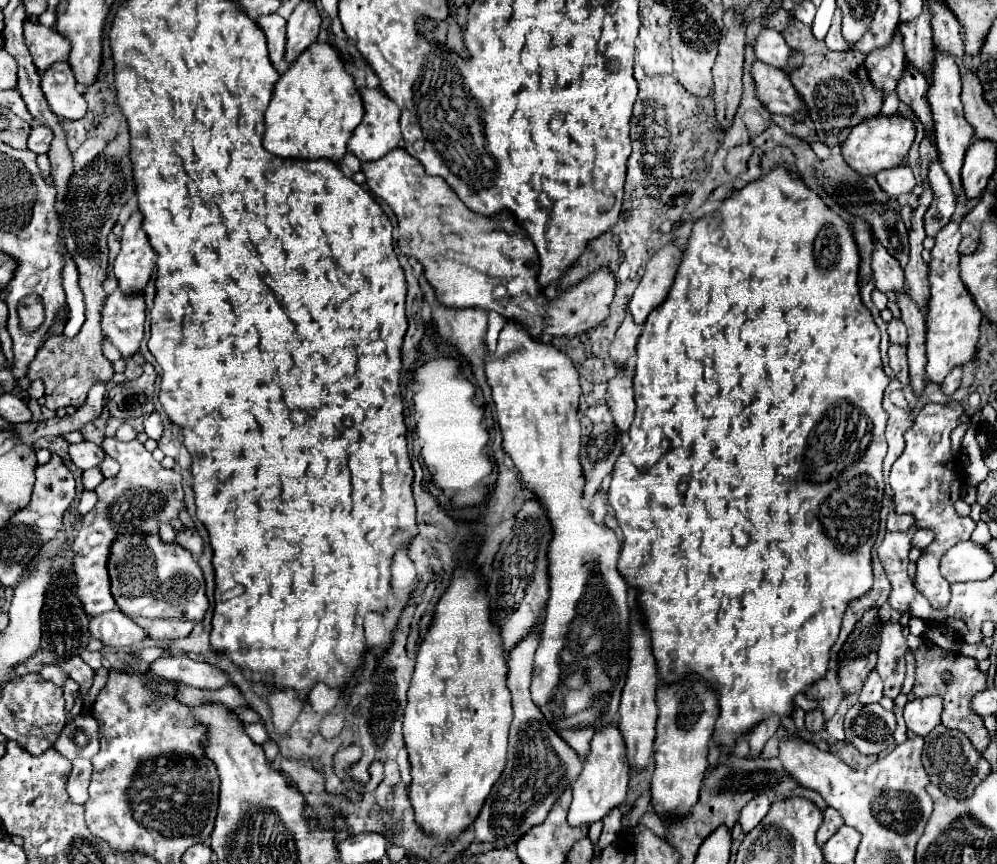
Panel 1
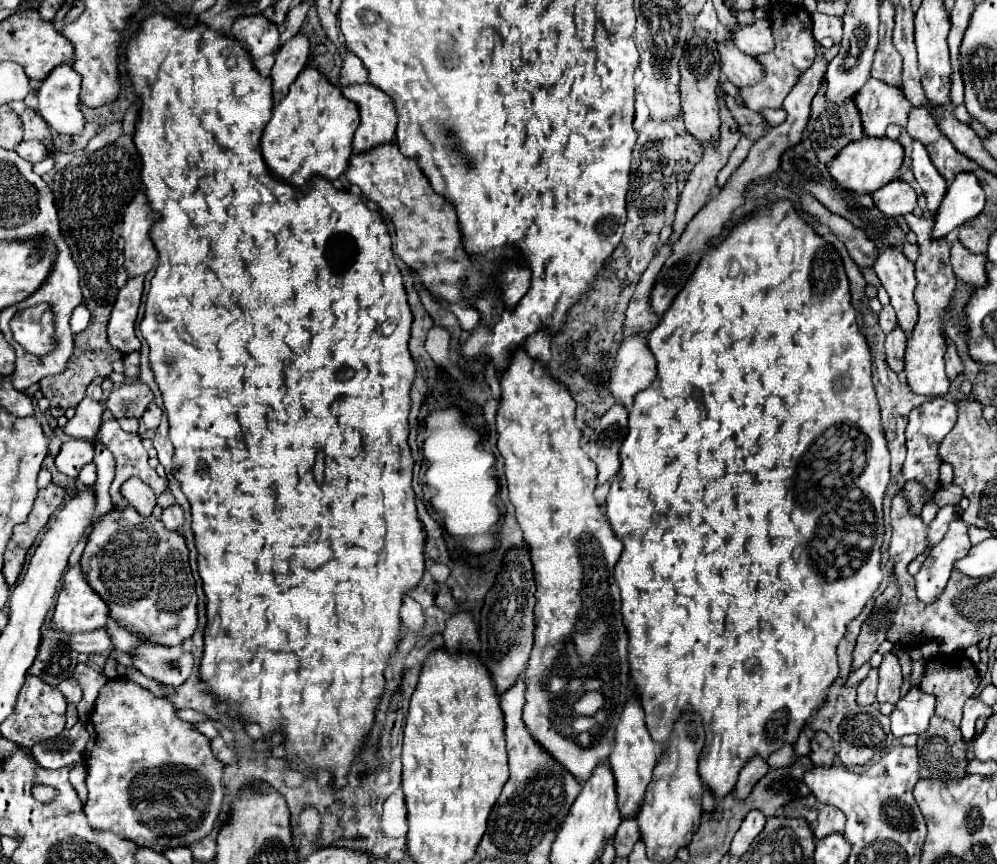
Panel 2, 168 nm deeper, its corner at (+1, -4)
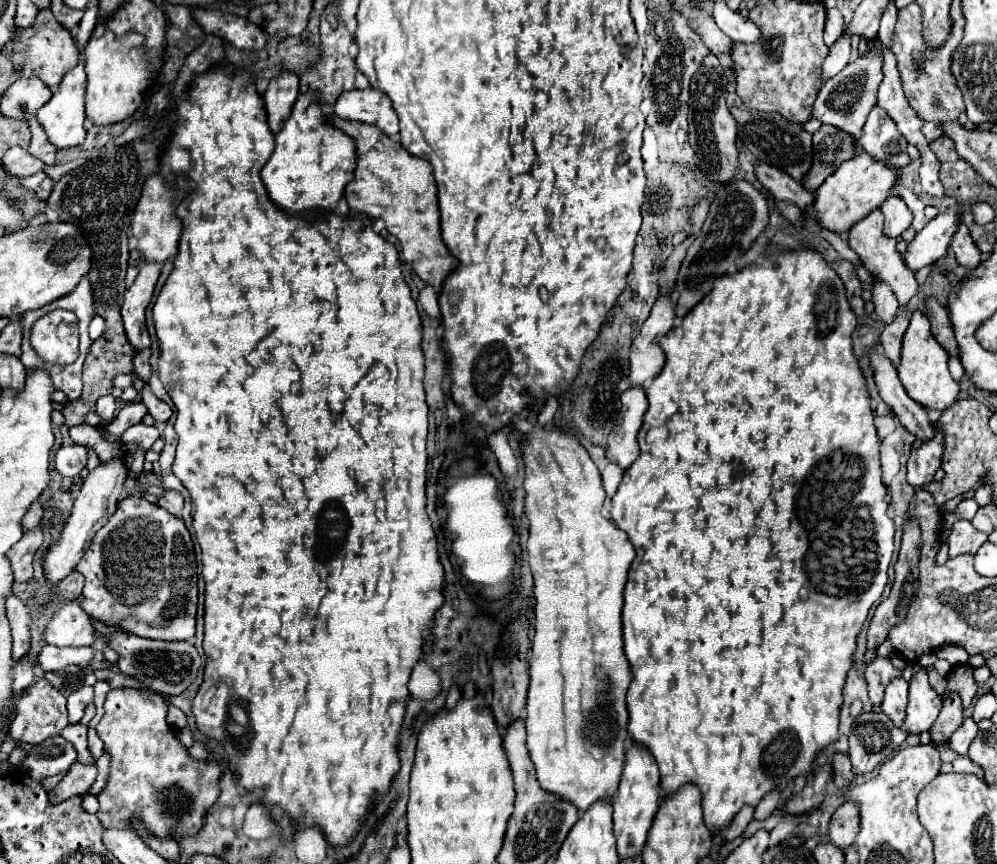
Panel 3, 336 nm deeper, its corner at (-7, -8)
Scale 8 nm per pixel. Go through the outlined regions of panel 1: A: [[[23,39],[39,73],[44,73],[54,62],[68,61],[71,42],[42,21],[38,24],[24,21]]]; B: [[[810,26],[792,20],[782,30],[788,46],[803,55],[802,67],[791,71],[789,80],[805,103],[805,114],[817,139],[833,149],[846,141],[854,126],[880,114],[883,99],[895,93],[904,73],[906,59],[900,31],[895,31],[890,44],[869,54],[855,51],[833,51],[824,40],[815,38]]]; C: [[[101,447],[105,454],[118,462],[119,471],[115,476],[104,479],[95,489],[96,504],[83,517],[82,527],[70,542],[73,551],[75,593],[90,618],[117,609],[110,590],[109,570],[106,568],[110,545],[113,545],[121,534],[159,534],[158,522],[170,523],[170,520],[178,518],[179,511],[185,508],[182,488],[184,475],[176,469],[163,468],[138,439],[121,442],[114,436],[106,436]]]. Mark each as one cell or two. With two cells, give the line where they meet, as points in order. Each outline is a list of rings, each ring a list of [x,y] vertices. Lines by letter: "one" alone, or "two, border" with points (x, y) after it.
A: one
B: two, border (865, 54), (863, 66), (867, 76), (871, 83), (882, 92), (884, 97)
C: one

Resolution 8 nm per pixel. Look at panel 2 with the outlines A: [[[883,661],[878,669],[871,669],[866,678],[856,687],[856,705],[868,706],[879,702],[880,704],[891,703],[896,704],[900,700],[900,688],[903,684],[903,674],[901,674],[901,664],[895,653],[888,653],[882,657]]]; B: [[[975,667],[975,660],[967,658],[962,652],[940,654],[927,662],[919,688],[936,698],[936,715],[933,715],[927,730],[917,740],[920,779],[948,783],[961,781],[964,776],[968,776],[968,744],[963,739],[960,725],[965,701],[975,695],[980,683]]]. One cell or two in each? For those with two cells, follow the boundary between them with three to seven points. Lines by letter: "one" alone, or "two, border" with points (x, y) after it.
A: two, border (878, 669), (876, 689), (876, 698), (878, 700)
B: two, border (935, 715), (947, 720), (959, 727)

